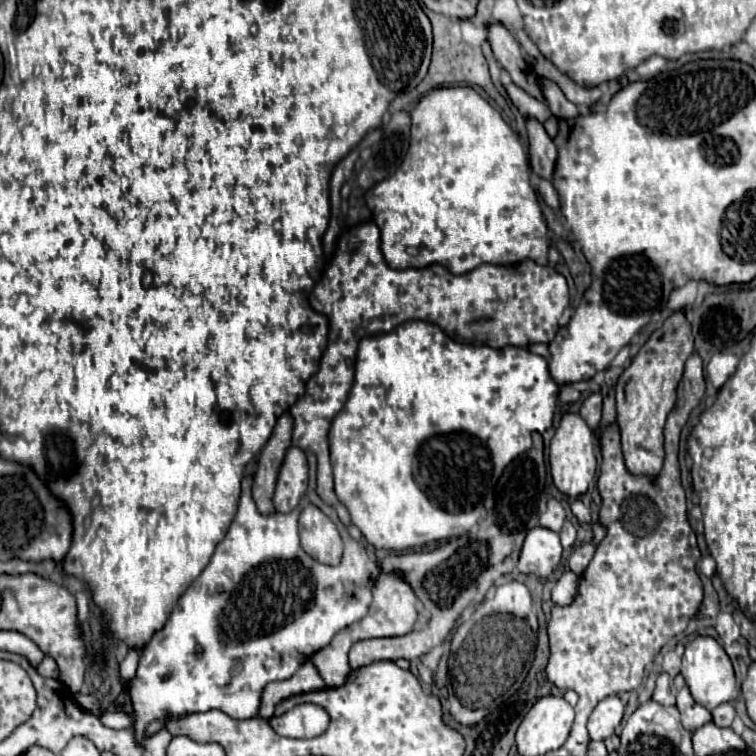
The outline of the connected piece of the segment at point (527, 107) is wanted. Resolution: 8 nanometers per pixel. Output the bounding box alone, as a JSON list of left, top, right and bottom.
[506,83,550,123]

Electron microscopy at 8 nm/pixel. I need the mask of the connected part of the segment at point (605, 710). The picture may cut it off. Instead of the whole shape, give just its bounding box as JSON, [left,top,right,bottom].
[588,695,624,741]

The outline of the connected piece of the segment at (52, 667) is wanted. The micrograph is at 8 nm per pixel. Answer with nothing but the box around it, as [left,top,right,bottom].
[36,657,60,679]

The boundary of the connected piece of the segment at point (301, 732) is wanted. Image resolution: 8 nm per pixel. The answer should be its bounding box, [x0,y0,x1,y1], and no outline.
[272,703,330,739]

